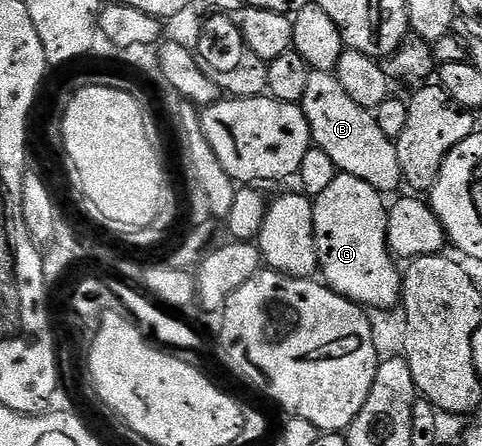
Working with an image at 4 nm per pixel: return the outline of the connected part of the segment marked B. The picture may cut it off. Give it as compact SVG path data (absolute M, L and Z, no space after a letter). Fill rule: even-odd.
M311 70L308 88L300 103L310 125L310 136L315 147L328 154L338 172L351 174L364 184L372 184L379 192L394 190L403 185L400 156L395 139L384 136L380 124L371 111L365 110L340 84L337 73Z

